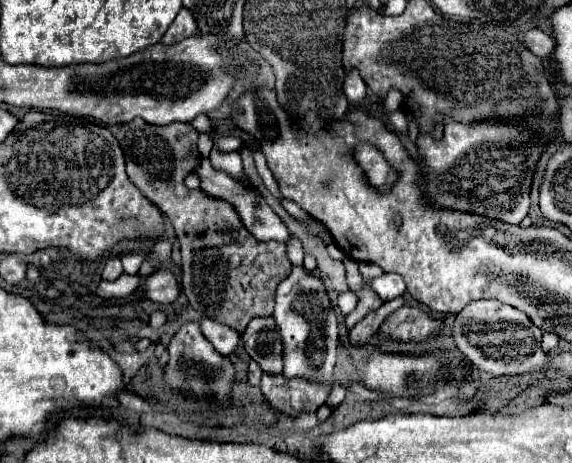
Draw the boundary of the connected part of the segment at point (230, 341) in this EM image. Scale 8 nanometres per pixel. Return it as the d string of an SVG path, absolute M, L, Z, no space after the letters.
M208 317L202 319L200 327L202 327L204 337L208 337L208 341L212 341L212 345L216 345L218 351L222 351L224 355L232 355L236 351L240 343L240 333L236 329Z

